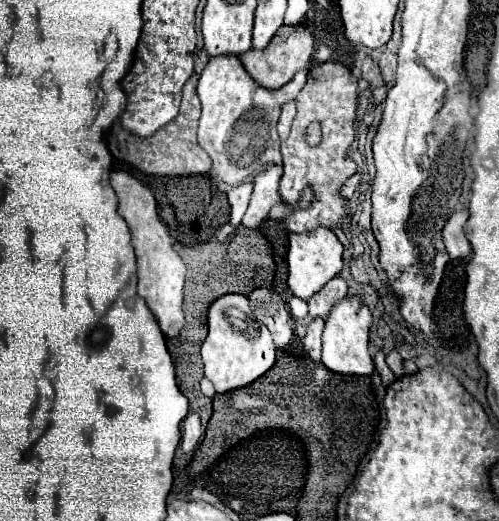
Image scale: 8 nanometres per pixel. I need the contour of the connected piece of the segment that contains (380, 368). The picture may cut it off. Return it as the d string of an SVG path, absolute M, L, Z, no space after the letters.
M380 349L374 357L375 369L380 375L381 383L384 387L388 387L397 378L394 373L389 369L385 361L385 355Z

